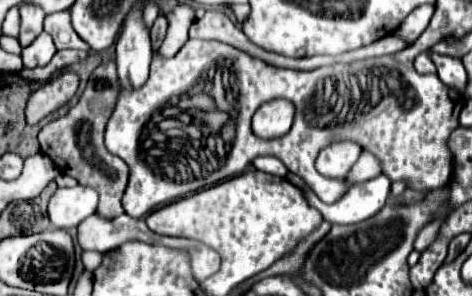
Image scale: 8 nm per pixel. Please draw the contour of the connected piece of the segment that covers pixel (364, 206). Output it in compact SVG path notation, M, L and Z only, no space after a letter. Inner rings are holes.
M378 175L366 183L352 185L348 193L332 203L325 205L311 189L302 189L310 206L316 208L332 225L354 225L374 217L390 195L390 179L386 175Z

